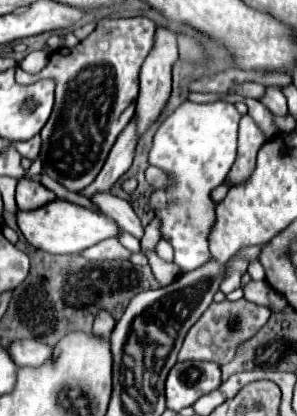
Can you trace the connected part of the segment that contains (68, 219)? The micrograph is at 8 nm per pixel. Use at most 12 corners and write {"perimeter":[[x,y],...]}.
{"perimeter":[[62,198],[18,210],[28,244],[80,254],[118,224]]}

